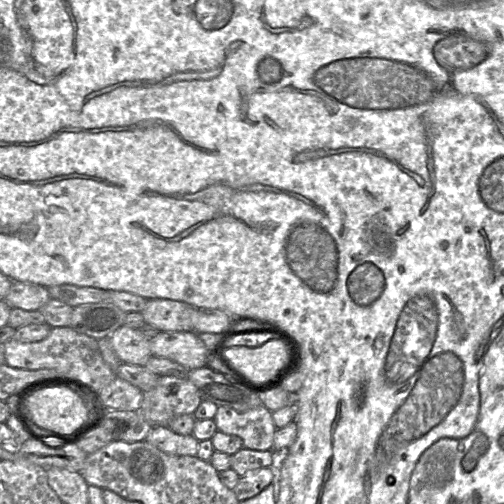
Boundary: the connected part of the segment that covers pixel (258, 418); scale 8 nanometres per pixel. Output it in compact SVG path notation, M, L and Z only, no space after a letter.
M263 405L245 412L219 406L213 420L218 431L240 437L246 449L266 451L273 448L276 427L272 412Z

